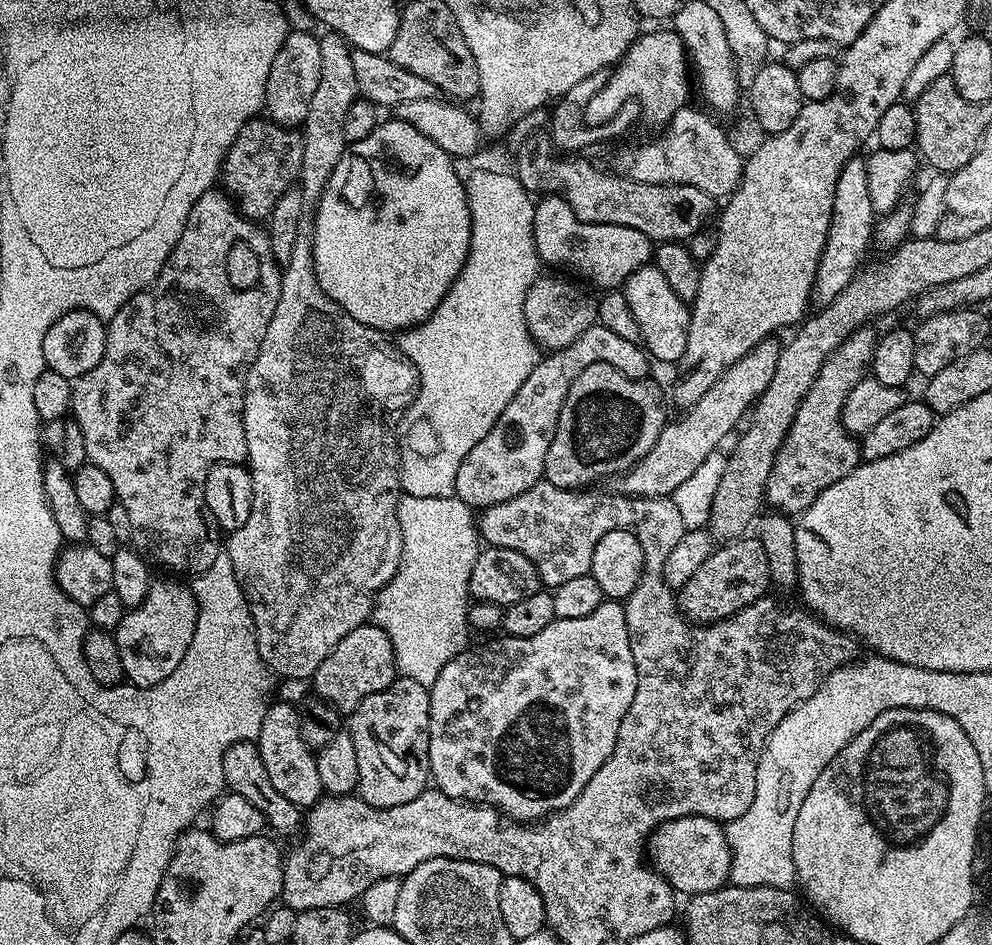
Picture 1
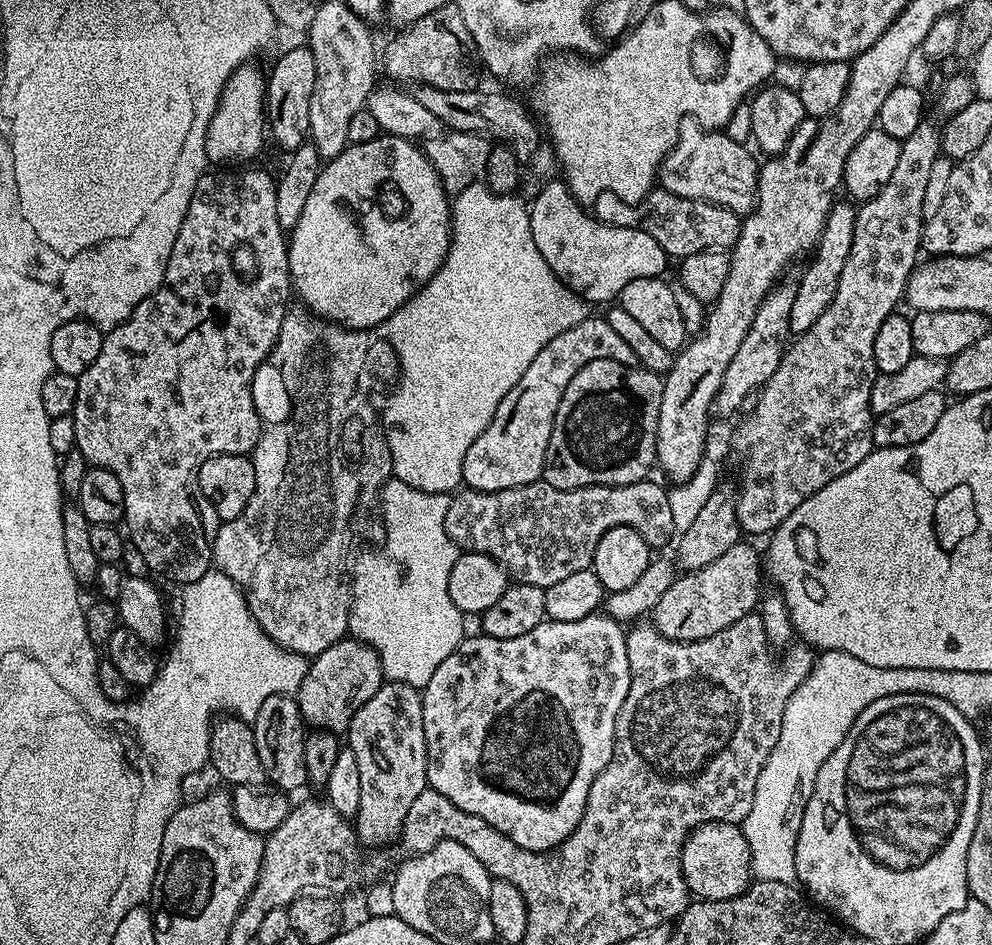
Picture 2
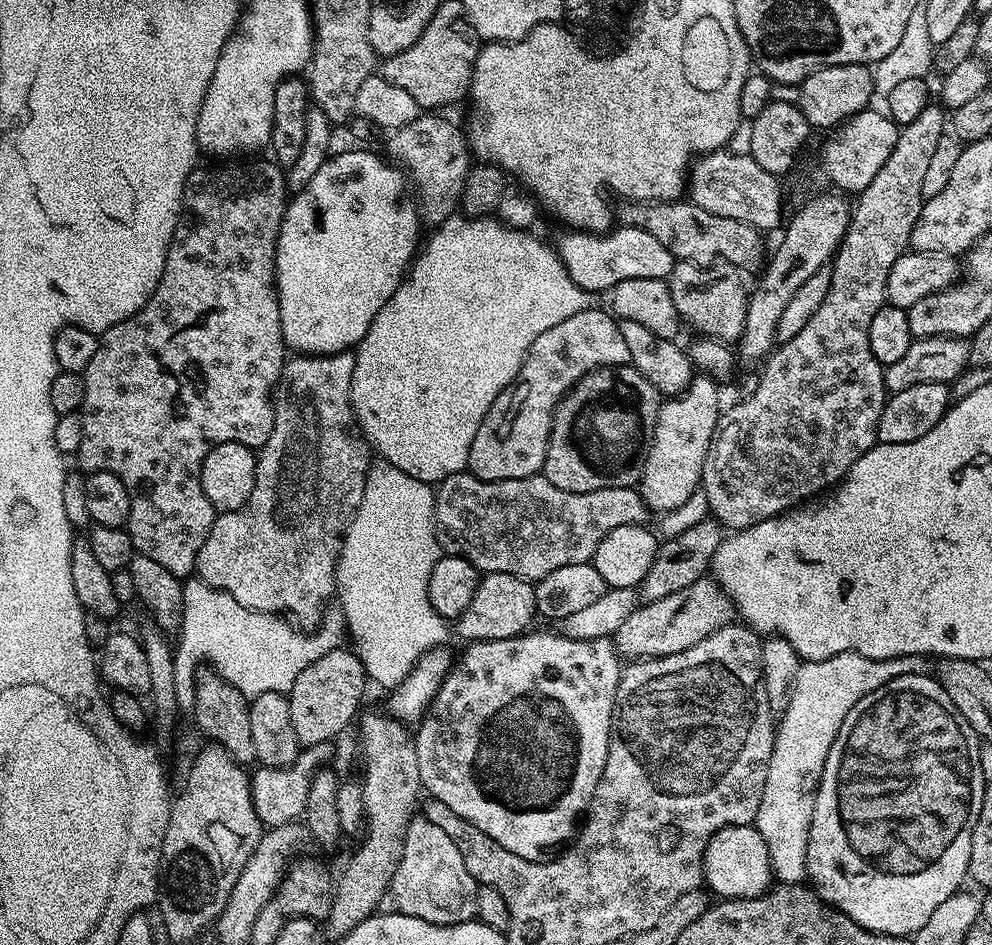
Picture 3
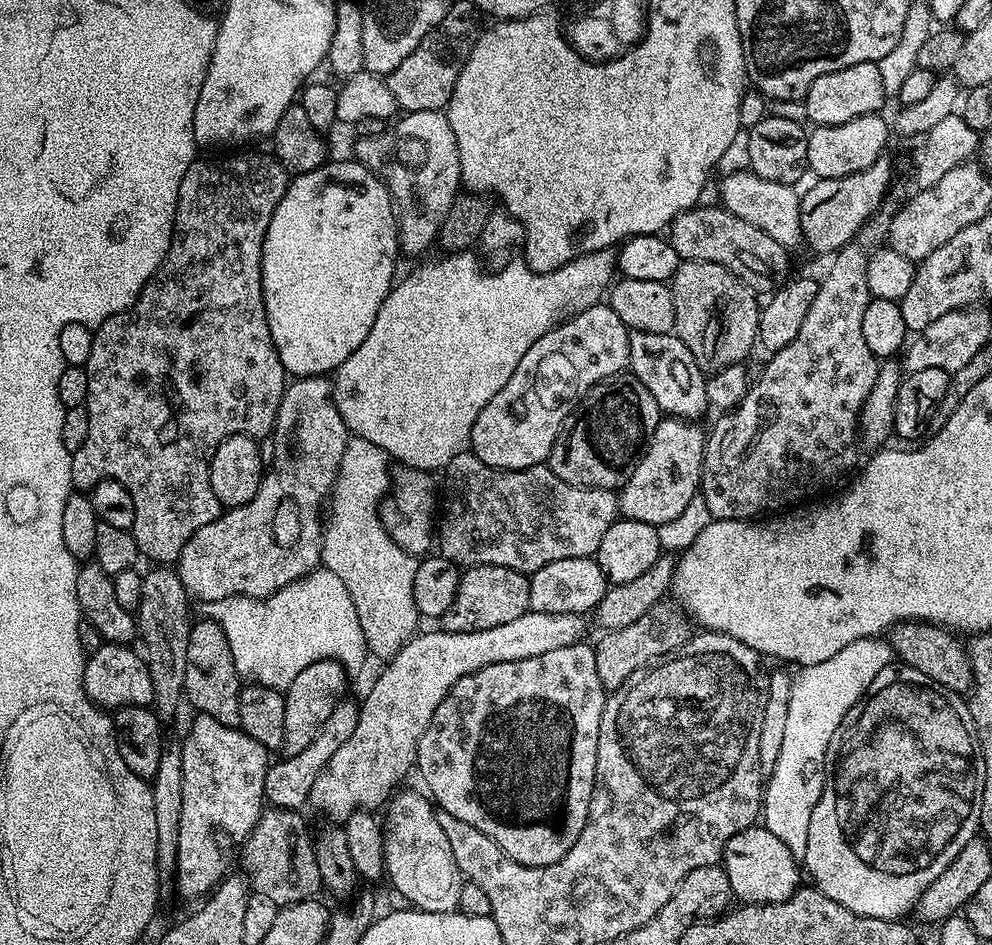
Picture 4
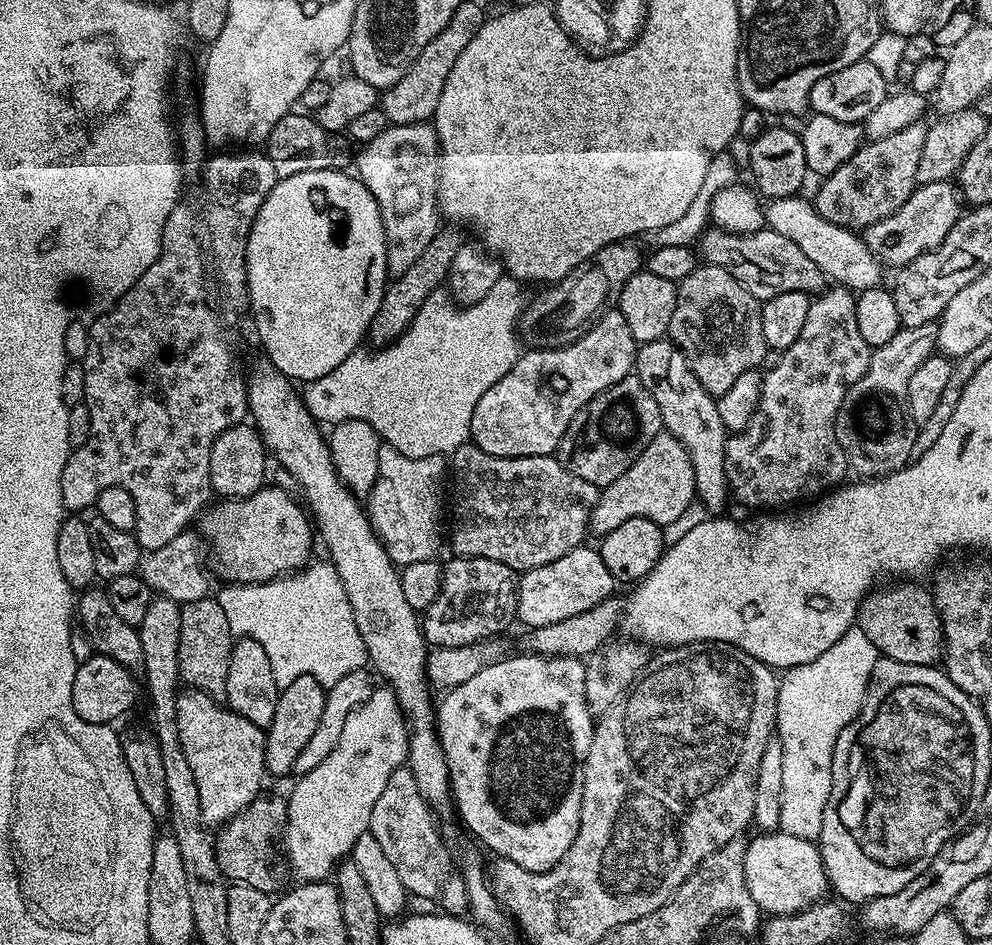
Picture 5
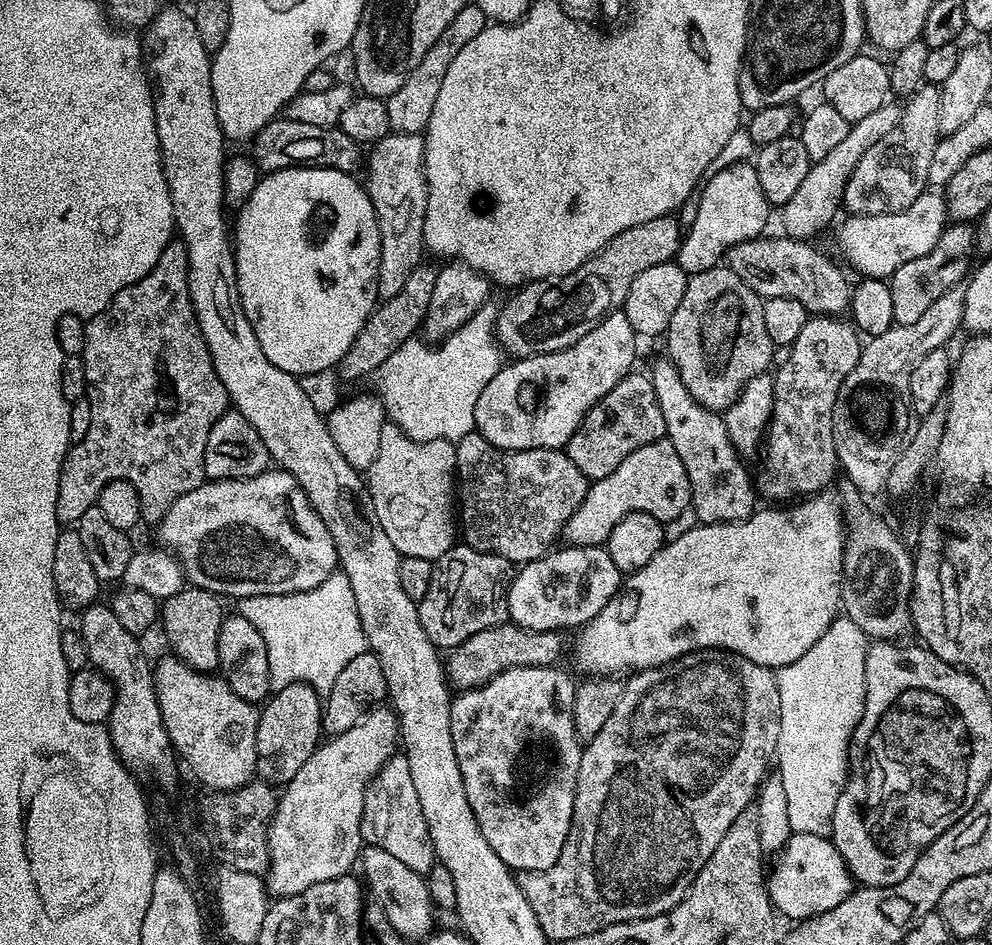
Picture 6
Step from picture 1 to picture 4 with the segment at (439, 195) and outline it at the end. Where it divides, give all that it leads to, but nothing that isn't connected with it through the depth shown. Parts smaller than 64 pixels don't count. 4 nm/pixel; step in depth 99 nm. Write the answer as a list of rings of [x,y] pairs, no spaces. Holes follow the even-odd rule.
[[[354,158],[334,160],[325,162],[320,168],[291,177],[288,188],[274,210],[274,218],[270,218],[270,226],[266,230],[266,238],[262,246],[262,294],[266,306],[266,318],[270,322],[270,334],[274,338],[278,358],[282,362],[285,373],[292,378],[335,373],[336,368],[342,366],[342,362],[346,362],[346,358],[350,358],[350,354],[354,354],[358,346],[362,346],[366,334],[370,334],[370,326],[374,318],[378,318],[378,310],[382,302],[394,287],[392,275],[396,272],[396,256],[401,255],[400,231],[396,228],[396,211],[392,205],[388,187],[382,183],[379,176],[375,176],[371,170],[362,166]]]

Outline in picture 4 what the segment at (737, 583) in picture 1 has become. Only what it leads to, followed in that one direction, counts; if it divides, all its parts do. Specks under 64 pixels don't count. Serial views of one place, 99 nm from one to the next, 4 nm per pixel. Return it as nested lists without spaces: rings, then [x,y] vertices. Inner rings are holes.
[[[675,602],[658,603],[646,614],[642,614],[638,622],[630,622],[630,626],[622,626],[618,630],[604,632],[601,640],[595,641],[594,644],[598,678],[602,686],[605,690],[623,688],[630,674],[634,674],[639,668],[646,668],[649,664],[655,664],[671,657],[687,640],[691,640],[693,635],[693,621]]]

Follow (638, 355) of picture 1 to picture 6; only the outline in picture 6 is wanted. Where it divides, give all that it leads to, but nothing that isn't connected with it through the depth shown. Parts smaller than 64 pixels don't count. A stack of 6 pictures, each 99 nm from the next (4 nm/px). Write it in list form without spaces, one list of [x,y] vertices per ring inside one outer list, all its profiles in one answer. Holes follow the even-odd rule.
[[[613,310],[568,348],[547,352],[541,356],[516,358],[508,362],[512,364],[505,363],[498,370],[498,374],[494,374],[490,382],[486,382],[486,390],[478,394],[478,406],[474,410],[475,431],[494,446],[506,451],[528,451],[535,448],[563,449],[574,434],[574,430],[578,430],[584,415],[602,397],[610,394],[610,390],[618,386],[623,376],[633,371],[636,343],[638,337],[634,326],[630,326],[630,318],[626,318],[623,310]]]

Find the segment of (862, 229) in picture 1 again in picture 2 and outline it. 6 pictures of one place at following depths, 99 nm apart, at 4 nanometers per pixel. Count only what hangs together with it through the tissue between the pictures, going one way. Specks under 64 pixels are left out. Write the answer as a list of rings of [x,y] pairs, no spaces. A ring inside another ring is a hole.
[[[833,203],[820,232],[820,239],[811,253],[808,265],[800,276],[800,281],[795,281],[794,306],[790,306],[790,333],[799,334],[810,330],[814,322],[825,313],[830,302],[834,302],[834,292],[838,290],[838,280],[842,278],[842,270],[846,267],[846,258],[850,258],[850,246],[854,242],[854,224],[856,222],[856,208],[851,203]]]

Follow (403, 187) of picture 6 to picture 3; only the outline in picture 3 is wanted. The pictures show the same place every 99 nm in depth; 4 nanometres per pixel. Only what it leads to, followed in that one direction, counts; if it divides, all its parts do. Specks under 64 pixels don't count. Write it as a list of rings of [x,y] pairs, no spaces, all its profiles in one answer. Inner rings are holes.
[[[421,114],[414,122],[395,129],[388,140],[387,155],[410,177],[411,187],[420,195],[419,215],[429,226],[446,222],[461,207],[464,183],[474,164],[465,133],[440,116]]]

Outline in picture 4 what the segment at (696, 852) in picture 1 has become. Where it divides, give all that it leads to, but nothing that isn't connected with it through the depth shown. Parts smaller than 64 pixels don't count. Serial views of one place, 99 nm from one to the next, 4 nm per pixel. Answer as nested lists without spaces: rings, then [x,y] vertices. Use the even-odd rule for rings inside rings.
[[[753,826],[734,834],[724,847],[722,867],[726,878],[730,878],[733,897],[744,904],[782,902],[802,884],[802,868],[797,857],[792,856],[790,850],[786,850],[786,846],[782,846],[782,842],[763,826]]]

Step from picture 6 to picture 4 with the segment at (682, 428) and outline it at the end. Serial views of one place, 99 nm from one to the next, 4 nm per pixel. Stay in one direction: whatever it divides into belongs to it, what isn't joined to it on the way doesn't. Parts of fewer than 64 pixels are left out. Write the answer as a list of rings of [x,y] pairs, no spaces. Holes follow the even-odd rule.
[[[629,331],[628,337],[630,338],[628,368],[631,375],[636,376],[638,382],[642,382],[642,386],[646,386],[646,390],[650,390],[650,394],[654,394],[654,402],[658,402],[661,413],[665,417],[677,420],[699,421],[701,419],[699,416],[704,411],[709,411],[710,408],[706,398],[706,373],[698,366],[694,354],[690,354],[690,350],[681,342],[680,337],[672,332],[650,334],[649,332],[633,331]]]

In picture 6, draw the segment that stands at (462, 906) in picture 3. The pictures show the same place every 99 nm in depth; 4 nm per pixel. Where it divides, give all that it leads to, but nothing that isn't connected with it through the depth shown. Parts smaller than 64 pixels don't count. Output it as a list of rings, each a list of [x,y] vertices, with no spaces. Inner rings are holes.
[[[394,754],[380,767],[379,774],[372,777],[368,791],[364,793],[360,835],[365,845],[387,850],[415,872],[426,874],[437,863],[436,851],[428,839],[422,805],[418,803],[418,794],[414,791],[407,755]]]

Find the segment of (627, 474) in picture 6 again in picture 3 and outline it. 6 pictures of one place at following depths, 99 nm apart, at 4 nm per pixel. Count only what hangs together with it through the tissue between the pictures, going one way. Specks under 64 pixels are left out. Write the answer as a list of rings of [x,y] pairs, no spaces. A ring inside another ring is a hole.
[[[696,374],[686,391],[661,403],[638,485],[640,497],[653,513],[663,514],[682,506],[700,488],[706,454],[722,415],[720,392],[716,388],[719,388],[717,381],[711,376]]]

